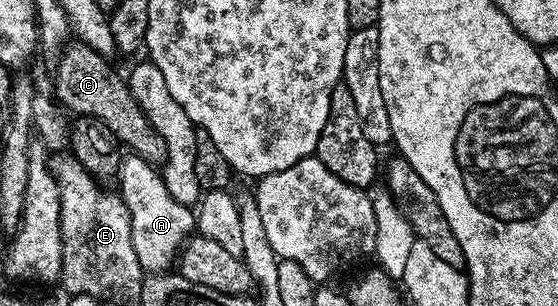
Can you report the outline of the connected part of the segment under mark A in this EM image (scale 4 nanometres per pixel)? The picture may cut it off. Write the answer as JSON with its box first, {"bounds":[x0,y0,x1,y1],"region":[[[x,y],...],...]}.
{"bounds":[118,153,195,273],"region":[[[128,153],[121,158],[118,182],[121,196],[128,209],[132,225],[132,245],[143,272],[162,273],[175,262],[176,252],[195,230],[195,212],[168,193],[161,172],[139,155]]]}

